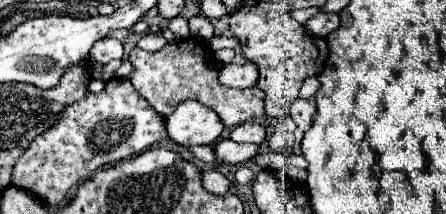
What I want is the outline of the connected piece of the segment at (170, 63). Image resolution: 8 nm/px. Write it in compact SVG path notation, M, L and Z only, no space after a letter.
M203 39L167 43L157 53L149 53L149 51L135 47L129 53L129 59L133 63L129 81L149 101L149 105L153 109L157 109L157 113L161 113L163 117L169 117L181 101L197 99L203 105L217 111L217 115L221 117L221 121L225 123L226 127L237 126L245 121L251 121L251 119L271 124L279 123L277 119L267 117L265 107L263 107L265 95L263 95L263 91L259 91L259 87L227 89L217 83L217 71L209 69L209 63L213 61L213 57L211 57L211 51Z

